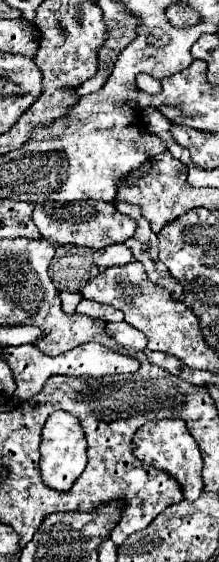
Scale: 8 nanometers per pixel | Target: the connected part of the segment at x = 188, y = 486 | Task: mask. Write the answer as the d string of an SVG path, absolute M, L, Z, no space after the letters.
M158 420L158 422L146 422L134 436L132 450L140 462L148 466L158 466L158 470L164 470L178 478L182 484L186 500L196 500L202 494L202 456L198 450L196 440L190 436L188 428L180 420Z

